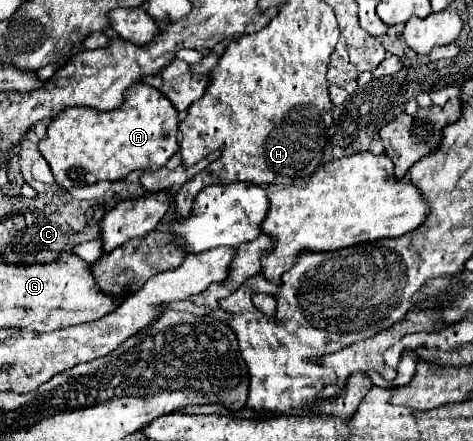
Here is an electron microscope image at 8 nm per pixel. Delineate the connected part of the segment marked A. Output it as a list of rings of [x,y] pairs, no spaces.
[[[138,82],[130,88],[128,98],[118,110],[98,112],[92,108],[68,108],[48,124],[48,134],[40,140],[40,152],[50,164],[54,180],[70,190],[72,186],[88,186],[100,180],[120,180],[132,170],[158,170],[166,166],[172,154],[178,152],[178,110],[160,94],[160,90]]]

